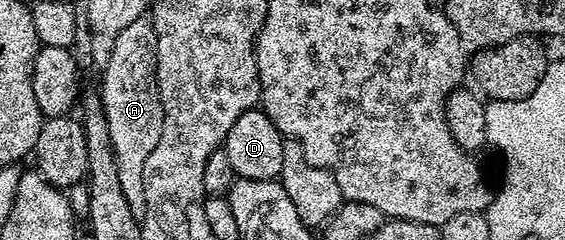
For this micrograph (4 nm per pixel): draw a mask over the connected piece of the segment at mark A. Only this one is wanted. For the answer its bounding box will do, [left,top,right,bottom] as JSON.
[98,16,164,218]

